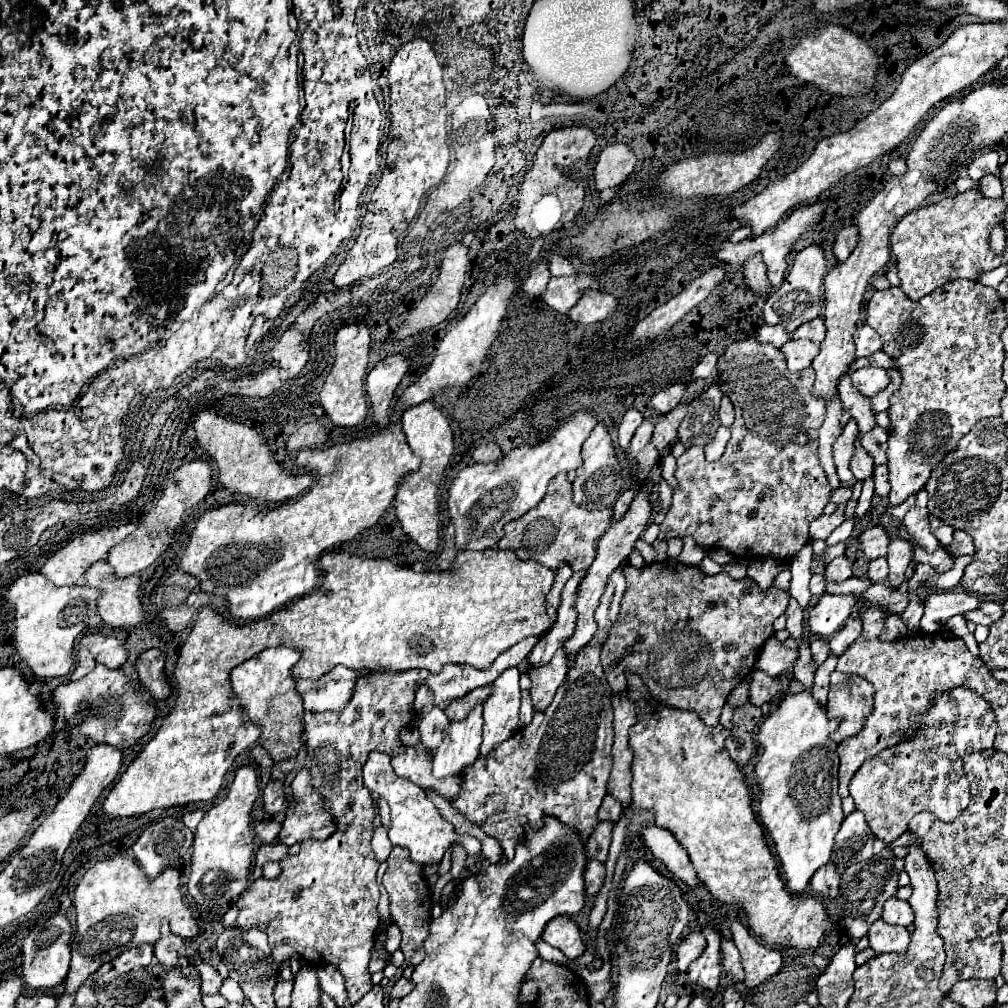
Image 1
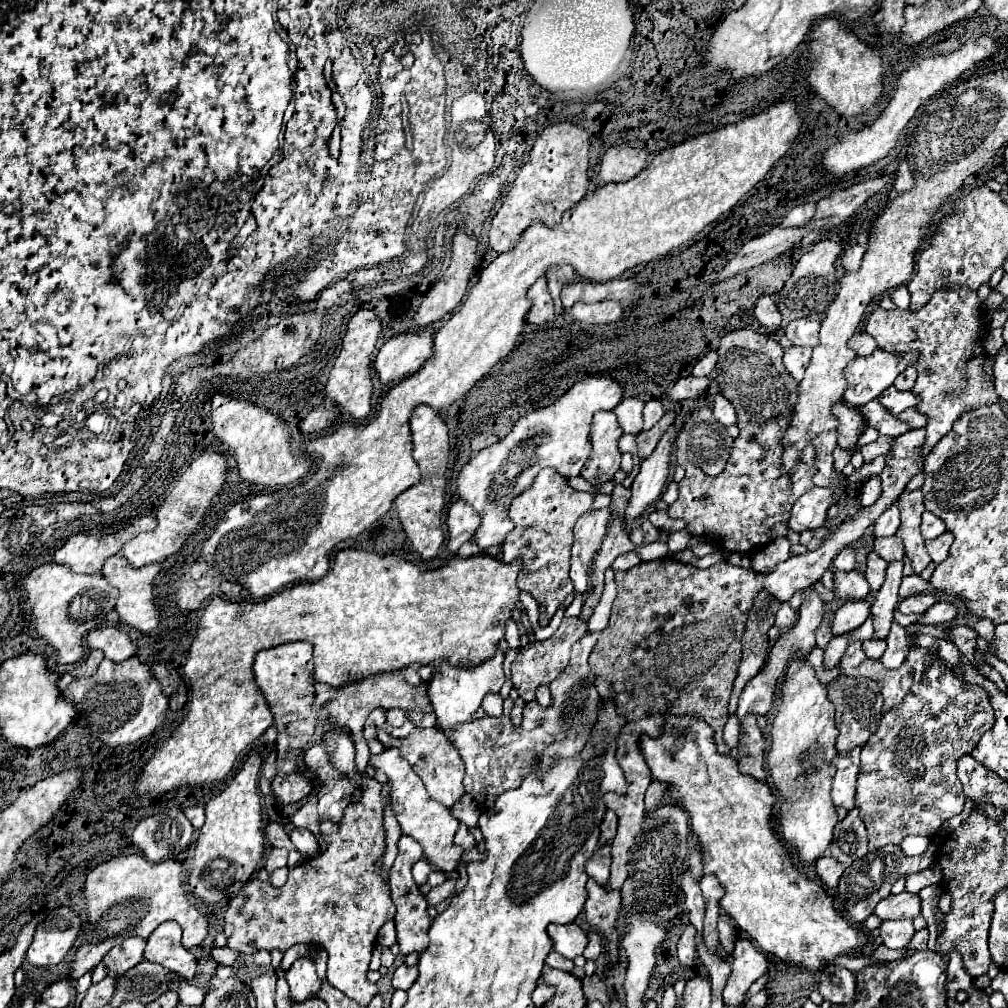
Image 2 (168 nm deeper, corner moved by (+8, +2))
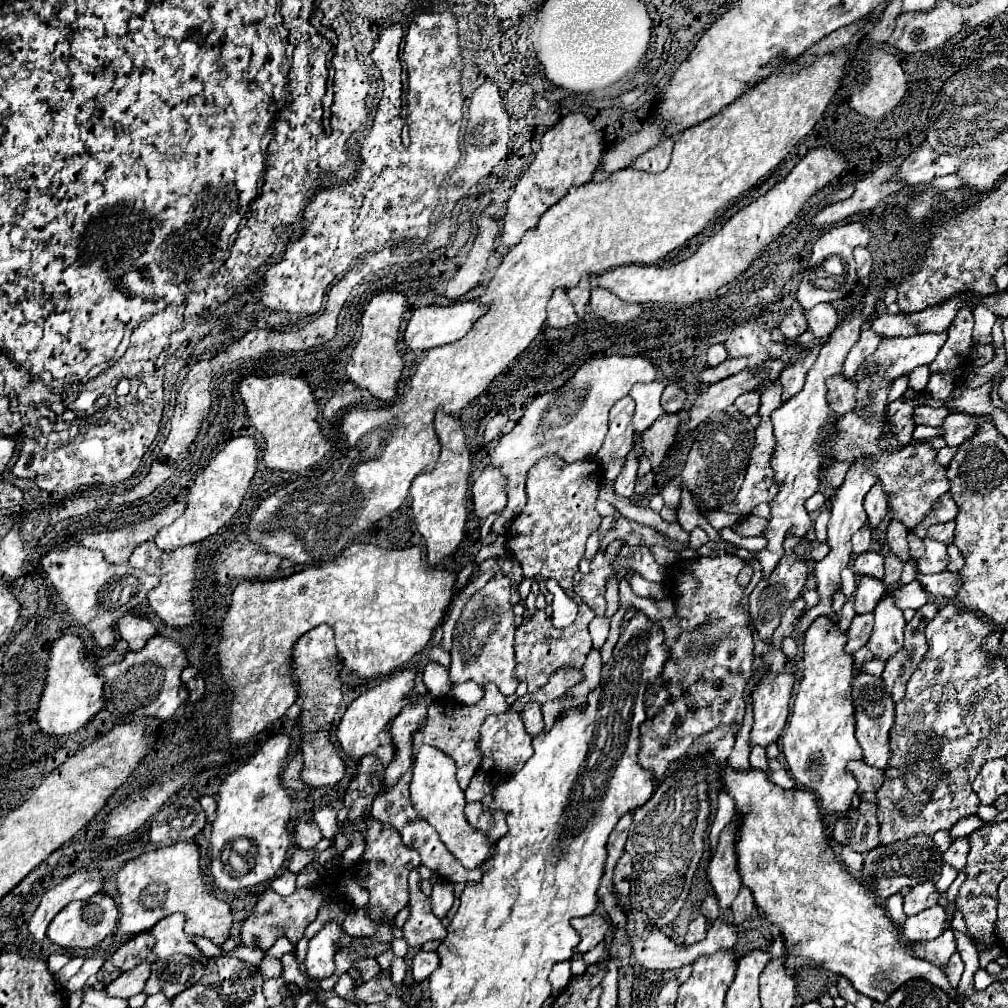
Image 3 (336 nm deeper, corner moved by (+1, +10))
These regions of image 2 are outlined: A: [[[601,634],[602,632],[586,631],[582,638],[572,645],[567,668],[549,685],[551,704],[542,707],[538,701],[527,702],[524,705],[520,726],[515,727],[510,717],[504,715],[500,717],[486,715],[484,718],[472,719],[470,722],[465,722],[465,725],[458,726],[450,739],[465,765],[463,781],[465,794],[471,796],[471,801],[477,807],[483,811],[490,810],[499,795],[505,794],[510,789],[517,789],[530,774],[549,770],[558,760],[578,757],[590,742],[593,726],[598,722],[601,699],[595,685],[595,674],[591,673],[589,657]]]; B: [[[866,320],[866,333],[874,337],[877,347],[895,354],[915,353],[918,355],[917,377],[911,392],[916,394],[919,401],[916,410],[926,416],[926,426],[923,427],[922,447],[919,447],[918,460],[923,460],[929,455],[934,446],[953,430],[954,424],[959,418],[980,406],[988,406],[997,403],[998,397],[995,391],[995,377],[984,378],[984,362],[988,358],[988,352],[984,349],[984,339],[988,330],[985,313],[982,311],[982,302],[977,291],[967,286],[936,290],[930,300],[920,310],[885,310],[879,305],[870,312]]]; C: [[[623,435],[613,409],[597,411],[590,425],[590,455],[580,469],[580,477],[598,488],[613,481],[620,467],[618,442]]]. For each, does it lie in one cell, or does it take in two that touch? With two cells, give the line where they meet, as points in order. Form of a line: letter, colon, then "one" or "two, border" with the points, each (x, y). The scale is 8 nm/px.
A: one
B: one
C: one

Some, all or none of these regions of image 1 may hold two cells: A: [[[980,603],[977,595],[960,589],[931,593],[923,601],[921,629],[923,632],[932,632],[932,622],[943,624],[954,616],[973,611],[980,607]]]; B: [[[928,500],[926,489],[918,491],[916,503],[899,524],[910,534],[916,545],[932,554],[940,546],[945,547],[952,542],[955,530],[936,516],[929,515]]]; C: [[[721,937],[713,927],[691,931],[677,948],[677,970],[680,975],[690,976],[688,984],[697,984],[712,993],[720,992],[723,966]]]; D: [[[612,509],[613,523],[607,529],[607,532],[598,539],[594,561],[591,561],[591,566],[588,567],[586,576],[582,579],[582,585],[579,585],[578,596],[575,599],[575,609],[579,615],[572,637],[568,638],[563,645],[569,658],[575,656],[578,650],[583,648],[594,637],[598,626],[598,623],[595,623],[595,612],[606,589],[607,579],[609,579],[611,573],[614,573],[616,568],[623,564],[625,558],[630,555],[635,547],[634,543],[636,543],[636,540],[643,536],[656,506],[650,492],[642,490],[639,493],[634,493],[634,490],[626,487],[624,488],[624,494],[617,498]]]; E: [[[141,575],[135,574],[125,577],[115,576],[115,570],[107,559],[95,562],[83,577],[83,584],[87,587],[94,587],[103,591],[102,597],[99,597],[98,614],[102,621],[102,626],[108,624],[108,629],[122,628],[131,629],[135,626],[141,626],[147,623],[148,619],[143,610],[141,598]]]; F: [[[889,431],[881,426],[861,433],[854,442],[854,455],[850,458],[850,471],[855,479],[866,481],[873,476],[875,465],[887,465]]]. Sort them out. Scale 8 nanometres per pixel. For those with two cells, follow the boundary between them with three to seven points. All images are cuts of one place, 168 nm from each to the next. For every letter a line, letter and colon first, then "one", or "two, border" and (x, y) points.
A: one
B: two, border (929, 515), (928, 523), (930, 530), (941, 545)
C: two, border (701, 931), (706, 943), (705, 947), (699, 956), (687, 967), (685, 974)
D: two, border (635, 493), (625, 513), (619, 519), (613, 521)
E: one
F: two, border (858, 438), (858, 441), (871, 456), (875, 464)

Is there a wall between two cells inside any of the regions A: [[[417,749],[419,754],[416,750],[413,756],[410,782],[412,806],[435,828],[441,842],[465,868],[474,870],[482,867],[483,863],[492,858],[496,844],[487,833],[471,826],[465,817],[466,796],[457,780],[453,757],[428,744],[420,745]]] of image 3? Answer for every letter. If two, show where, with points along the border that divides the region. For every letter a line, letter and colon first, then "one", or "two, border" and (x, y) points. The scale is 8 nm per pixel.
A: one

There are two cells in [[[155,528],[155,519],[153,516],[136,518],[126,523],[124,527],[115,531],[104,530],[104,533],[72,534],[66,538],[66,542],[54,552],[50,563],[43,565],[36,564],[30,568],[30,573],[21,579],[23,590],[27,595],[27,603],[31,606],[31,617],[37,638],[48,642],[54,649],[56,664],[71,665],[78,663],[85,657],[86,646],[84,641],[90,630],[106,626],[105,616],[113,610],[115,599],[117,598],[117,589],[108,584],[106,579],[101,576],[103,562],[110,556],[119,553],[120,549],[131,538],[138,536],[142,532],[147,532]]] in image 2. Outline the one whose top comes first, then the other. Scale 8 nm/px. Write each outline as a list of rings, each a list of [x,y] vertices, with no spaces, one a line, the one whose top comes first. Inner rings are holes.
[[[145,516],[136,518],[126,523],[124,527],[111,532],[109,530],[104,530],[104,533],[72,534],[72,536],[68,536],[66,542],[54,552],[54,556],[52,556],[50,562],[66,566],[73,574],[91,575],[100,573],[103,562],[110,558],[110,556],[119,553],[126,542],[142,532],[153,530],[153,528],[155,528],[155,519],[153,516]]]
[[[55,562],[36,564],[30,568],[30,573],[21,579],[23,590],[27,595],[27,603],[31,606],[31,617],[37,638],[48,642],[54,649],[56,664],[71,665],[78,663],[85,657],[86,646],[84,641],[90,630],[106,626],[105,616],[113,610],[117,589],[108,584],[101,573],[85,575],[73,574],[66,566],[55,564]]]

